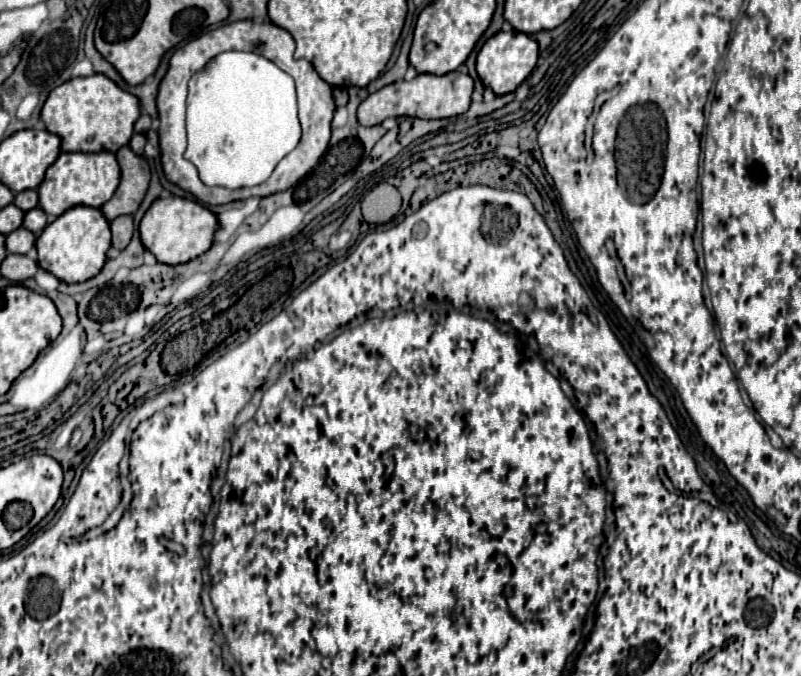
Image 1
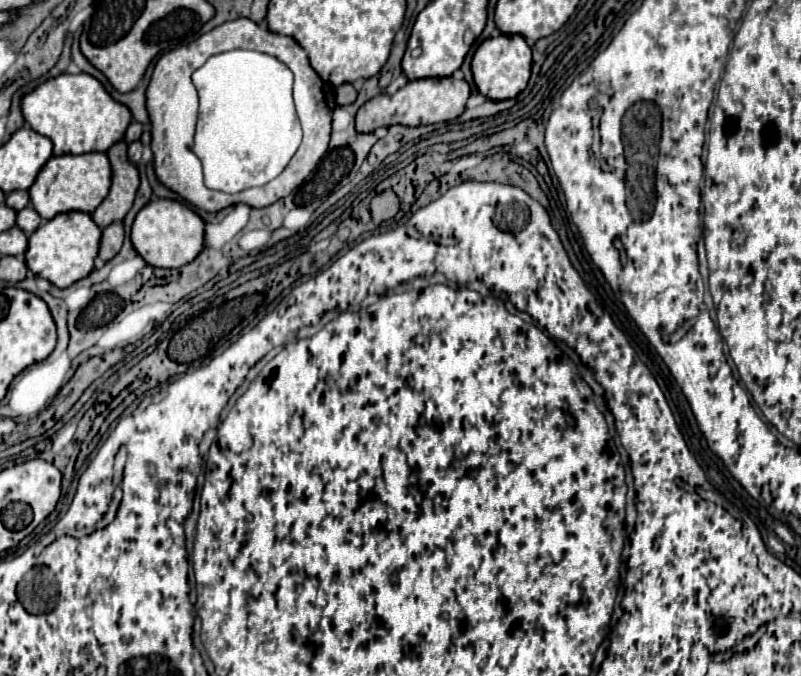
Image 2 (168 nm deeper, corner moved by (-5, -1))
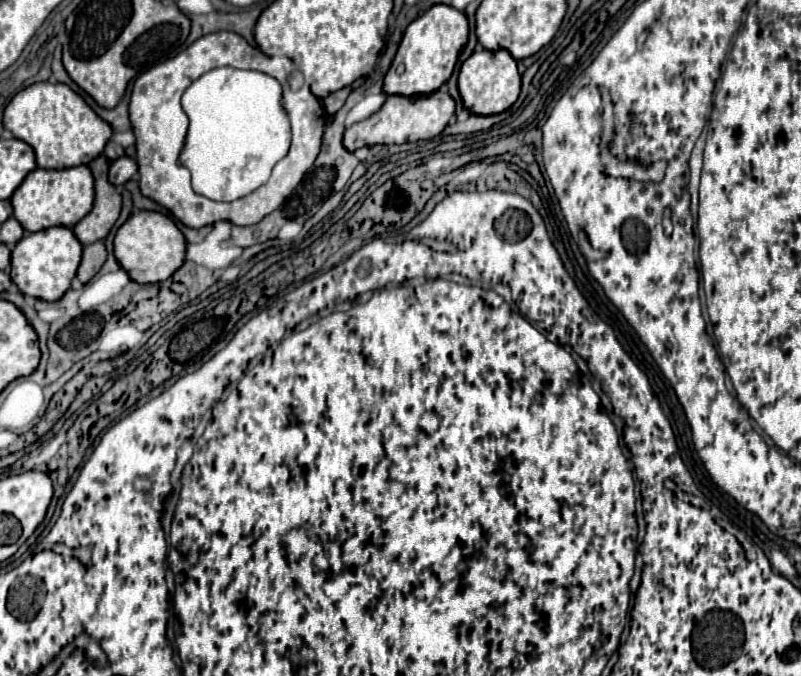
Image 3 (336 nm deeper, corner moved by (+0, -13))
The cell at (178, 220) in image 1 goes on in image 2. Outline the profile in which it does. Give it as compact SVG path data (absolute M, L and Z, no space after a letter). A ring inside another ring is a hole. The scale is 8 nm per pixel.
M152 198L134 218L130 240L134 250L154 268L180 268L192 262L204 248L204 222L202 218L178 200Z

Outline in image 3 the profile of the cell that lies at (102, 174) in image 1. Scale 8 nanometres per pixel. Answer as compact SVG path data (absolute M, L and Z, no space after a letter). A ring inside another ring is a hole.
M75 166L63 170L35 168L15 190L11 204L13 216L27 232L39 232L51 226L73 228L93 208L93 174L89 166Z

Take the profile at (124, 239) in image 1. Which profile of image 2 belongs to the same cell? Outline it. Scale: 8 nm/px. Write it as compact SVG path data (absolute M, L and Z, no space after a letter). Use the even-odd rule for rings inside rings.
M114 222L110 226L106 226L102 230L102 238L100 238L100 250L98 250L98 258L108 262L110 258L114 258L124 242L124 230L120 222Z

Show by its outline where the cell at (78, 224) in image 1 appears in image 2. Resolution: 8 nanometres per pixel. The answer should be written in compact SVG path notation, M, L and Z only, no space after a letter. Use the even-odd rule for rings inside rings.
M64 212L52 220L40 224L28 238L26 266L36 276L46 278L56 288L68 288L74 282L86 278L94 270L94 258L98 256L98 238L102 232L94 226L94 220L86 212Z

